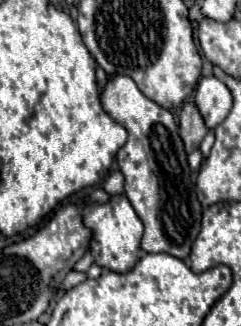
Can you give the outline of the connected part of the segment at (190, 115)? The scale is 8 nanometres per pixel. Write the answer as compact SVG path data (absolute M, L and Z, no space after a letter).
M193 100L185 102L183 110L181 110L181 116L179 116L179 128L181 128L181 138L183 138L183 144L185 144L185 152L191 154L193 150L199 148L201 140L205 138L207 134L207 126L197 110L197 106L193 104Z

